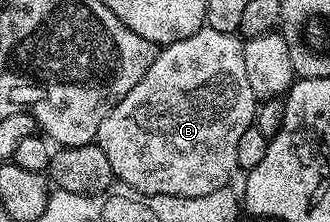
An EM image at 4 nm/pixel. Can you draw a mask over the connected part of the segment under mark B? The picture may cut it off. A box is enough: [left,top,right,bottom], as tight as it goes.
[95,28,257,196]

